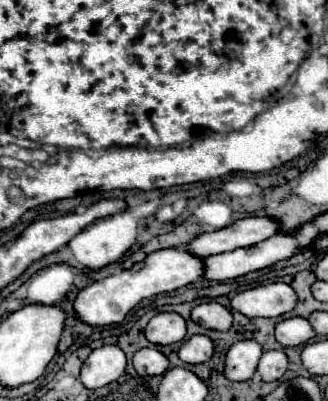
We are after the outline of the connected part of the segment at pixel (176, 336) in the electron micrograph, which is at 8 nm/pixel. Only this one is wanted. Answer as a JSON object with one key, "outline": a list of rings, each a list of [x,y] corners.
{"outline":[[[174,312],[156,314],[146,326],[146,338],[158,346],[182,342],[184,336],[186,336],[186,322],[180,314]]]}

